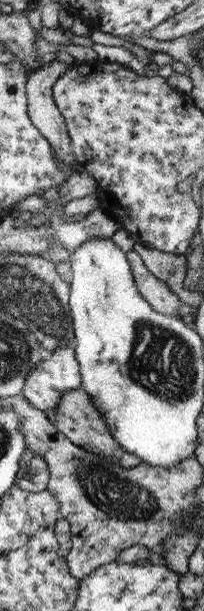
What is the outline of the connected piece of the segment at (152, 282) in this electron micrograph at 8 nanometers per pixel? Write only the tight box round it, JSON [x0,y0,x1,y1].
[125,247,184,317]

